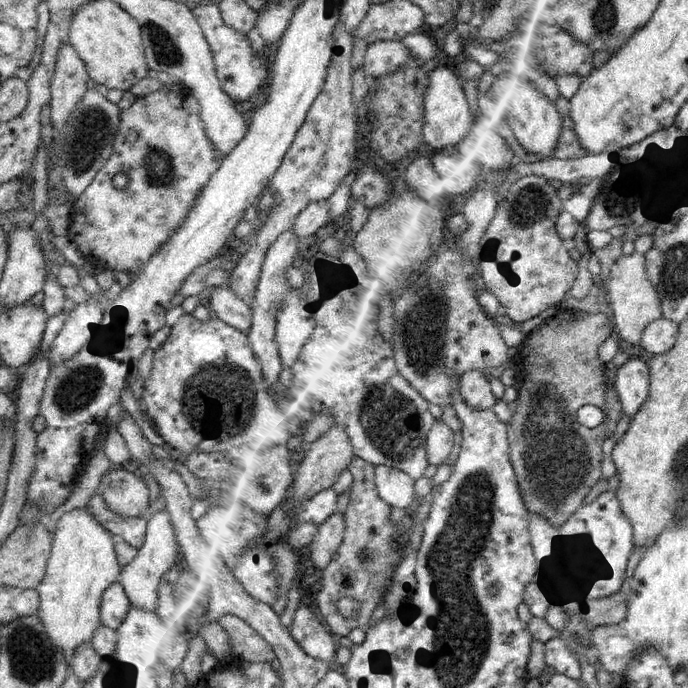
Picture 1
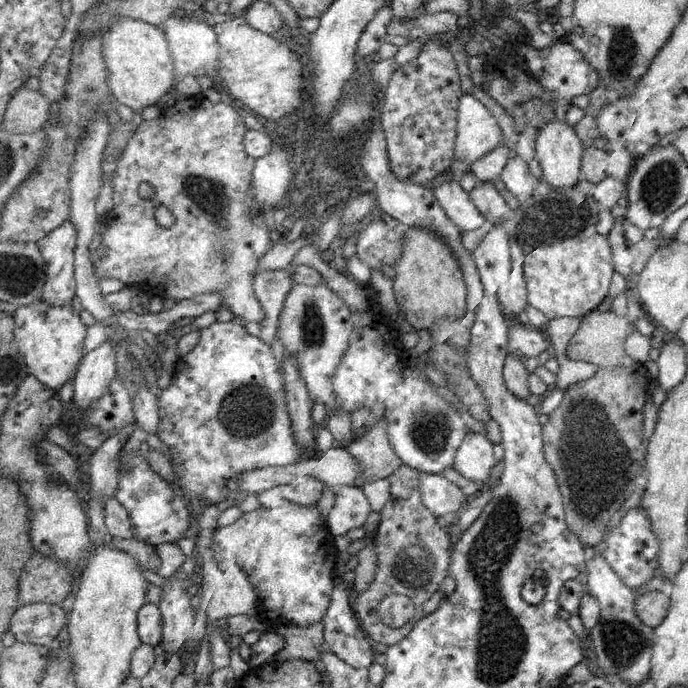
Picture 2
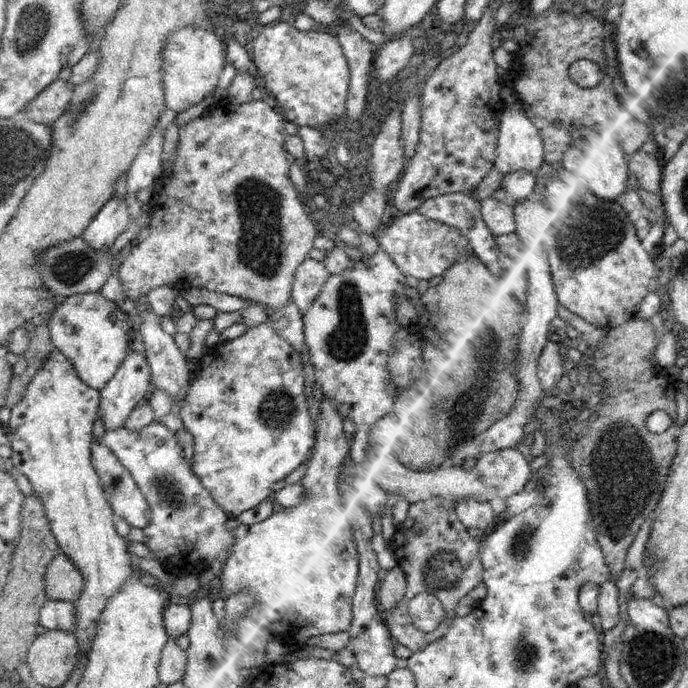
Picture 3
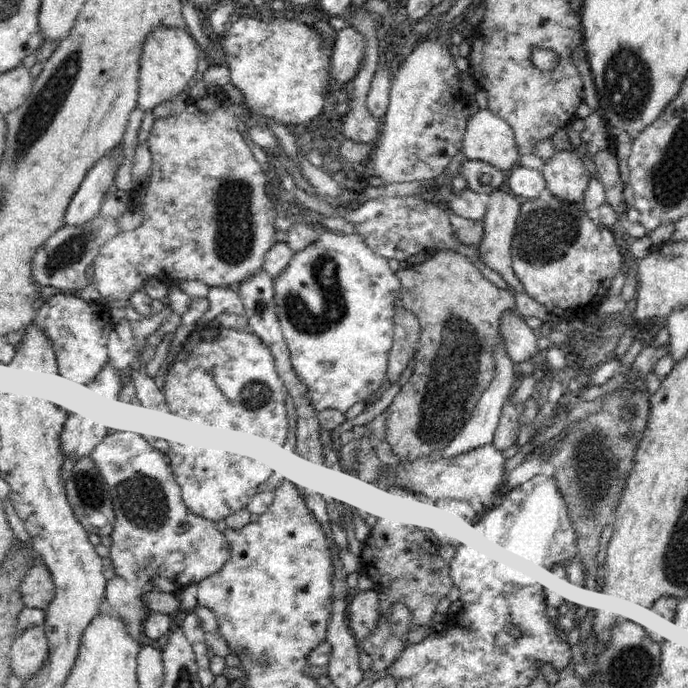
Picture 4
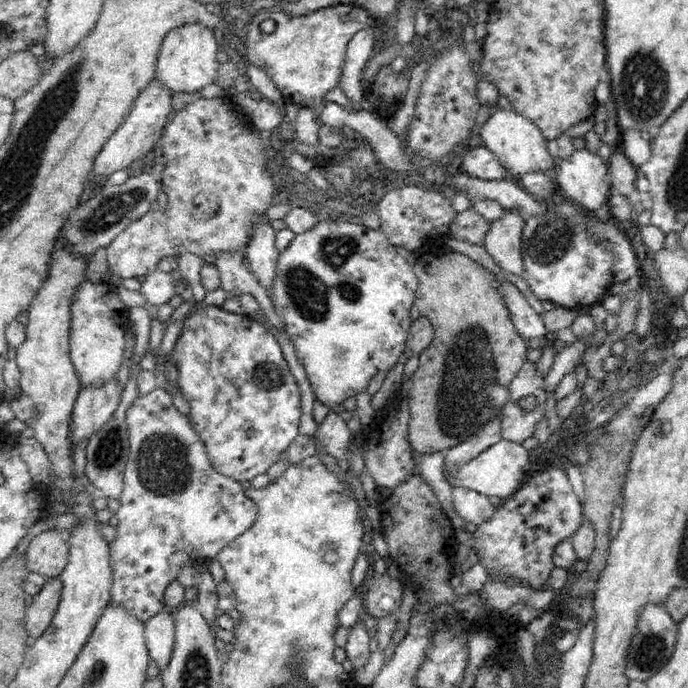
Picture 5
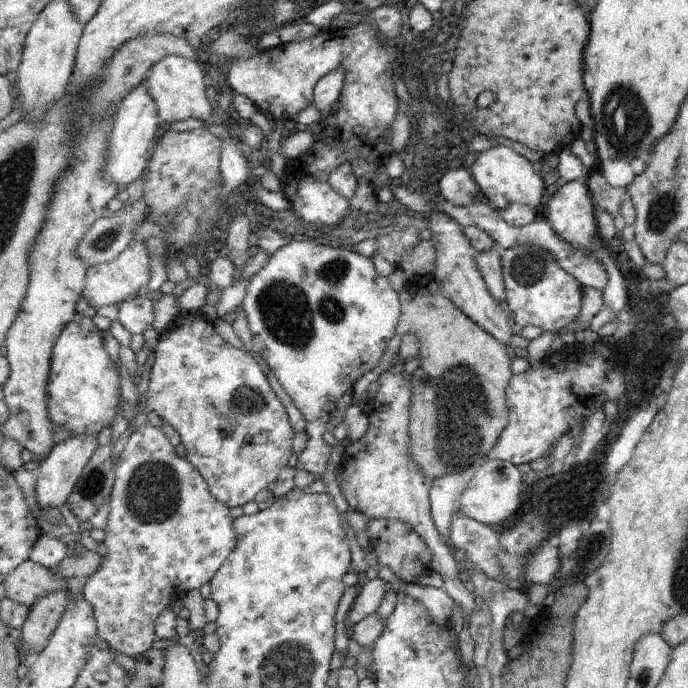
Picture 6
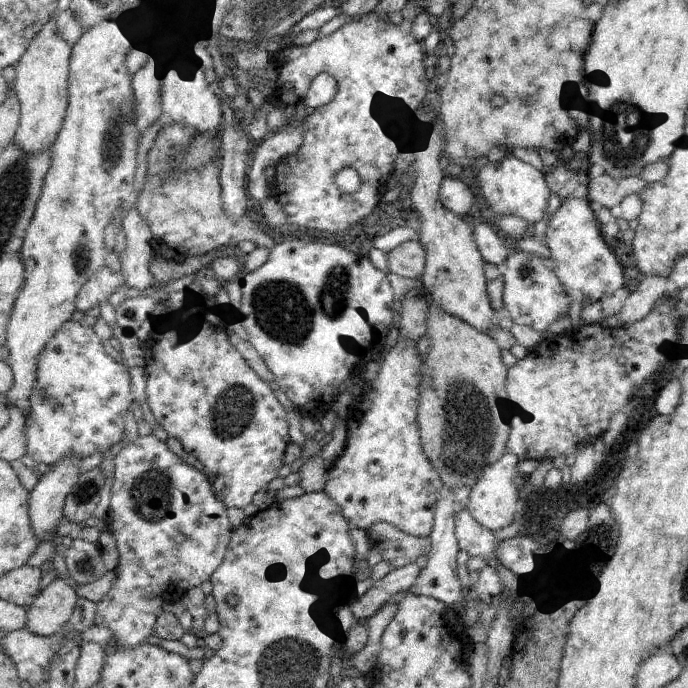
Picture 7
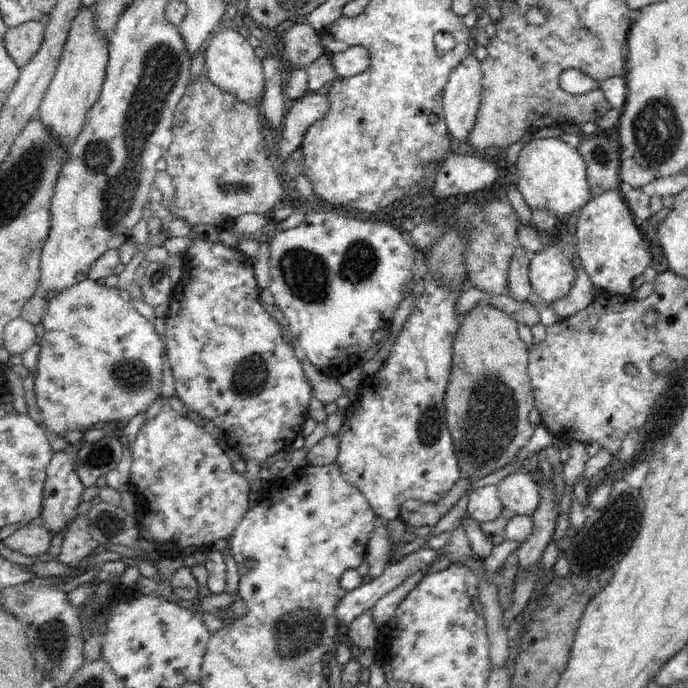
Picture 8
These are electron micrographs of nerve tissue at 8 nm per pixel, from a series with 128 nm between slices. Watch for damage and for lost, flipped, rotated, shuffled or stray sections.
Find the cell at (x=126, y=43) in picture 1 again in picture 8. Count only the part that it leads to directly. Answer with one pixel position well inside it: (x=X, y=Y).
(x=231, y=64)

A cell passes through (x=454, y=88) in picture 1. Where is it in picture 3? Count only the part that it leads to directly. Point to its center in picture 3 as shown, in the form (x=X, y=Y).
(x=520, y=145)

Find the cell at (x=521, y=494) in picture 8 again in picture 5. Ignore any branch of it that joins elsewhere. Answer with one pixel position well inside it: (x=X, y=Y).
(x=499, y=474)

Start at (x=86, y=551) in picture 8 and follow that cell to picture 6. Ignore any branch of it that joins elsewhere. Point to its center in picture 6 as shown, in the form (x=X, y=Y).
(x=61, y=633)

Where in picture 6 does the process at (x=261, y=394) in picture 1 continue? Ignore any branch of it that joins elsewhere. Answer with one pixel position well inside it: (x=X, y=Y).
(x=235, y=430)

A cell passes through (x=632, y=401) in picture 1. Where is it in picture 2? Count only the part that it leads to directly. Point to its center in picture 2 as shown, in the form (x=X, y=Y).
(x=671, y=361)

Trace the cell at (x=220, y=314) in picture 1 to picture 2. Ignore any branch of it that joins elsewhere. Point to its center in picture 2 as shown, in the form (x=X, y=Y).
(x=194, y=156)

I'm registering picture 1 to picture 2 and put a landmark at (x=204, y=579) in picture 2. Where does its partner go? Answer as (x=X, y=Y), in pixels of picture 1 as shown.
(x=172, y=567)

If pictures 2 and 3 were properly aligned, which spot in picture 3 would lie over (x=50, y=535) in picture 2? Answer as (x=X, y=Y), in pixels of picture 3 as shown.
(x=78, y=527)

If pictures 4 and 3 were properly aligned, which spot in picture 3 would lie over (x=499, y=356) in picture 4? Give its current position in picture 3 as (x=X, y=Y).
(x=530, y=370)

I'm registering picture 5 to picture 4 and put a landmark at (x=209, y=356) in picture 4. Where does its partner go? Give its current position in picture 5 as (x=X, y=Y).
(x=221, y=339)

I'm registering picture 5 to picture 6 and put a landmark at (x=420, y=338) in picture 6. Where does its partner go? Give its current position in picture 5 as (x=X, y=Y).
(x=435, y=316)

